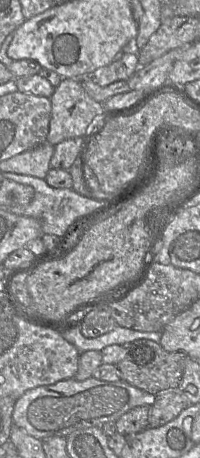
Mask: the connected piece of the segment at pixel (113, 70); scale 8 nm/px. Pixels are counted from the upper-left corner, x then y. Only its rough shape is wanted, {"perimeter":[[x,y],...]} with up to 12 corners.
{"perimeter":[[135,39],[91,77],[100,86],[127,81],[139,67]]}

